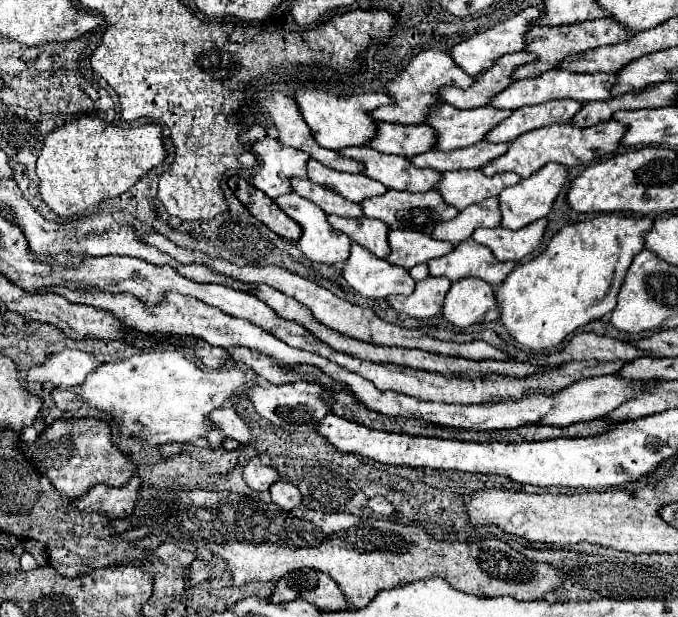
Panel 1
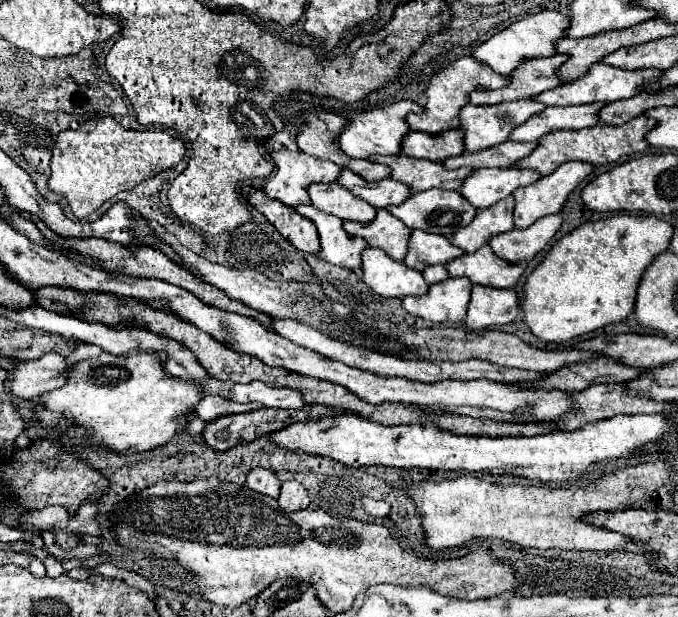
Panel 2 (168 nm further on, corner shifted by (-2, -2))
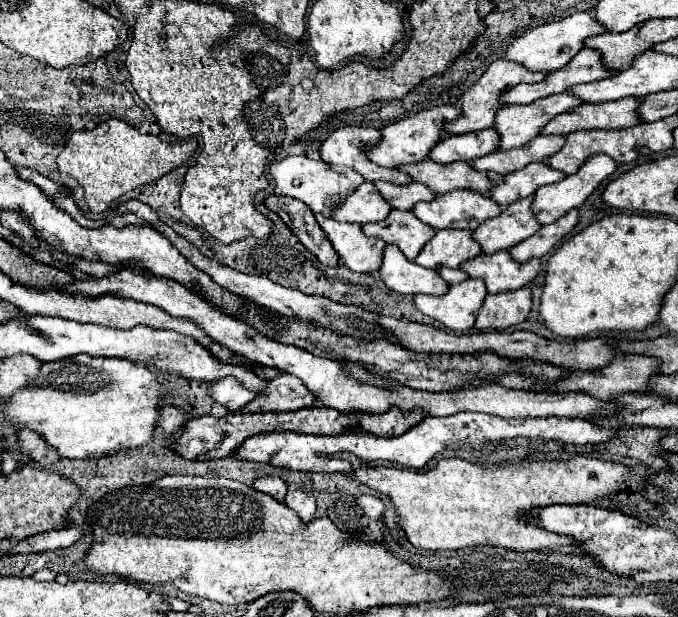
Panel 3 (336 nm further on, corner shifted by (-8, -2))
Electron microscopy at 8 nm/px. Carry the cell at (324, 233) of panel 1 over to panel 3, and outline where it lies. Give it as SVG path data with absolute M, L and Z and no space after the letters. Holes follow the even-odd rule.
M316 214L320 228L326 232L336 252L340 254L340 262L354 272L374 272L382 264L382 252L386 242L380 238L370 238L362 232L358 224L336 222L334 218L326 218Z

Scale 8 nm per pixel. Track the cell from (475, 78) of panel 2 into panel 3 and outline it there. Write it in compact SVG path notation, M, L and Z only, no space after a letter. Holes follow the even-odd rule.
M496 60L494 64L488 66L488 70L482 74L482 78L468 92L464 92L464 96L460 98L462 100L460 102L462 118L448 122L446 132L448 134L468 134L468 132L478 132L478 130L490 128L494 124L494 118L496 118L496 108L504 108L504 104L500 102L500 96L504 94L504 90L508 90L520 82L540 82L544 78L546 78L544 72L532 72L532 70L528 70L522 64L516 64L512 60Z

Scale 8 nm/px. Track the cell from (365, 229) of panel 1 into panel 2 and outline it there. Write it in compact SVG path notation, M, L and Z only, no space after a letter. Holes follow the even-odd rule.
M378 210L376 218L368 224L360 222L344 222L344 230L350 236L360 236L368 242L368 246L384 250L392 260L402 262L408 250L408 238L410 238L410 228L406 228L396 216L392 216L386 210Z

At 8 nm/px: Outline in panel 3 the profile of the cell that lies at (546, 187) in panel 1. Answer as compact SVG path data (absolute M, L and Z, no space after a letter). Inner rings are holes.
M594 154L594 156L580 168L580 172L576 172L576 174L572 174L572 176L566 176L564 180L556 182L556 184L548 184L548 186L538 188L536 194L534 194L534 204L532 204L532 210L534 210L534 214L536 214L536 218L538 218L538 222L540 222L540 224L552 224L552 222L556 222L560 216L564 216L568 210L580 208L580 206L586 202L586 198L588 198L614 170L616 170L616 162L614 162L610 156L606 156L606 154Z

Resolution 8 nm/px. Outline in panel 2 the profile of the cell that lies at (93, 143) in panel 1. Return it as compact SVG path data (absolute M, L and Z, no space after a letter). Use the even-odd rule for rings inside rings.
M110 116L90 120L84 128L58 134L48 190L62 194L76 218L86 218L118 192L130 190L138 182L176 166L184 154L184 142L164 130L126 130Z

